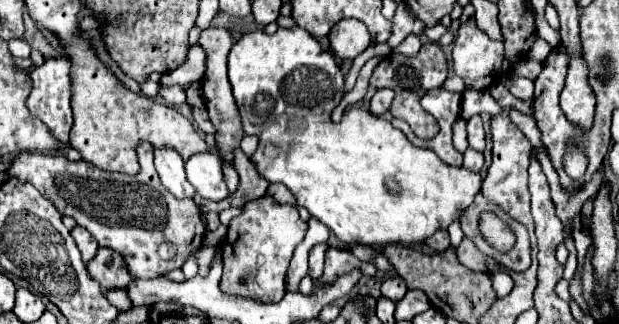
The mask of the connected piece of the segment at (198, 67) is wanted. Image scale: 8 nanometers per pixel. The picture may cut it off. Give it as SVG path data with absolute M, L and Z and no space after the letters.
M196 42L190 52L188 52L188 60L176 68L174 72L168 72L160 78L160 84L162 86L174 86L174 84L180 84L180 86L188 86L192 84L194 80L202 80L204 76L204 66L206 62L206 54L204 54L204 48L200 46L200 42Z

